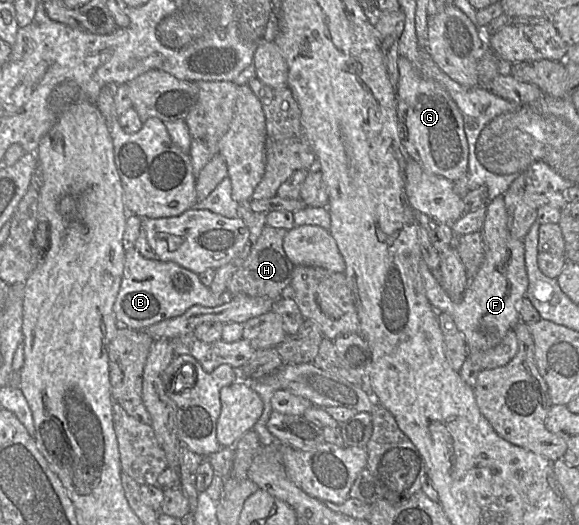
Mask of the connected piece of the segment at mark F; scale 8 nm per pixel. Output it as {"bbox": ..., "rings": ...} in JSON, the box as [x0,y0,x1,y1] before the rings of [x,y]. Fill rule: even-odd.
{"bbox":[419,195,528,389],"rings":[[[503,195],[487,202],[486,217],[481,229],[484,260],[459,301],[453,301],[448,296],[423,259],[419,263],[419,272],[427,299],[436,311],[449,314],[463,335],[467,346],[467,357],[459,374],[473,389],[480,369],[473,363],[472,353],[483,353],[495,347],[506,333],[514,328],[520,321],[518,304],[526,296],[528,288],[524,241],[510,234],[507,220]]]}

